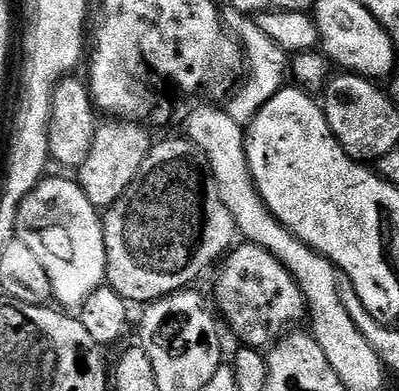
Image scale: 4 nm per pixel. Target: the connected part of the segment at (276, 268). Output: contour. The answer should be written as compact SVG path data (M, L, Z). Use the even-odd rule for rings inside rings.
M244 242L243 244L237 245L235 249L231 251L219 263L218 269L220 268L220 271L216 274L216 306L215 309L218 311L220 309L219 317L222 319L224 317L224 322L226 325L229 326L230 329L233 330L234 333L237 334L238 337L241 339L239 340L243 345L245 346L251 346L253 348L268 348L271 347L273 344L280 341L282 335L285 332L291 331L293 328L299 327L296 326L301 321L302 323L305 321L306 318L306 307L304 305L304 297L302 296L302 292L298 288L298 284L294 280L294 276L290 276L290 272L283 266L282 263L279 262L278 259L276 259L274 256L270 256L270 252L266 252L266 248L258 248L256 245L254 245L253 242Z

